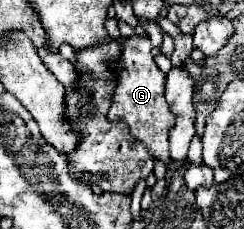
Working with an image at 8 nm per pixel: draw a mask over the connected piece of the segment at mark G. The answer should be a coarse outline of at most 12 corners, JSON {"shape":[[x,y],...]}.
{"shape":[[146,34],[122,40],[110,122],[166,162],[174,114]]}

